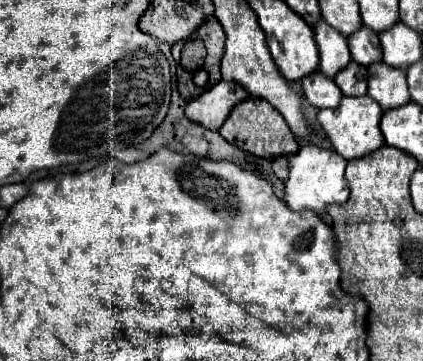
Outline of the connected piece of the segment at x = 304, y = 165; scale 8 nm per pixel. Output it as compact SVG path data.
M306 144L300 148L296 156L288 156L290 176L286 180L286 204L294 212L312 210L316 214L324 214L332 204L346 204L348 188L344 184L344 168L346 160L330 150L322 150L314 144Z

